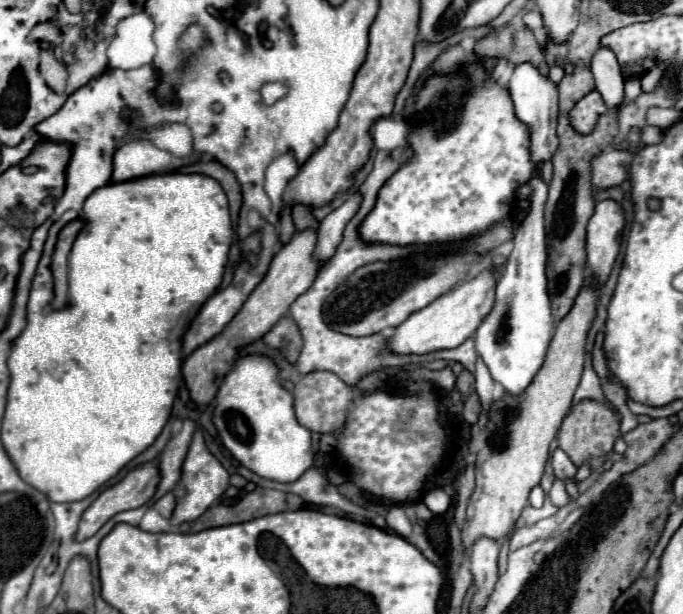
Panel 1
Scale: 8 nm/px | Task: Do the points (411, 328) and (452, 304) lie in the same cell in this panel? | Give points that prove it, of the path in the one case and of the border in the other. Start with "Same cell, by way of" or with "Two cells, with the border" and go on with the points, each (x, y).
Same cell, by way of (432, 323)

